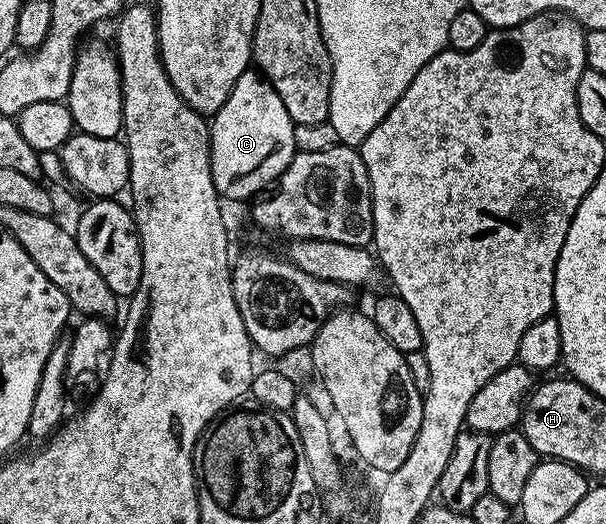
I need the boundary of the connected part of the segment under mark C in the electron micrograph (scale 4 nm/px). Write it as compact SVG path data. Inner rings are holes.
M260 71L243 72L235 81L235 89L231 89L231 97L209 123L211 173L218 196L225 201L260 196L276 184L297 152L295 124L287 113L287 105L279 101L279 93Z

